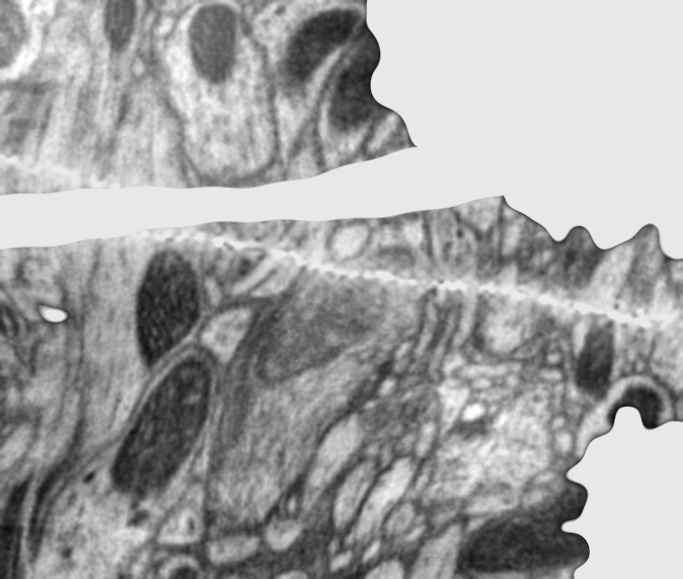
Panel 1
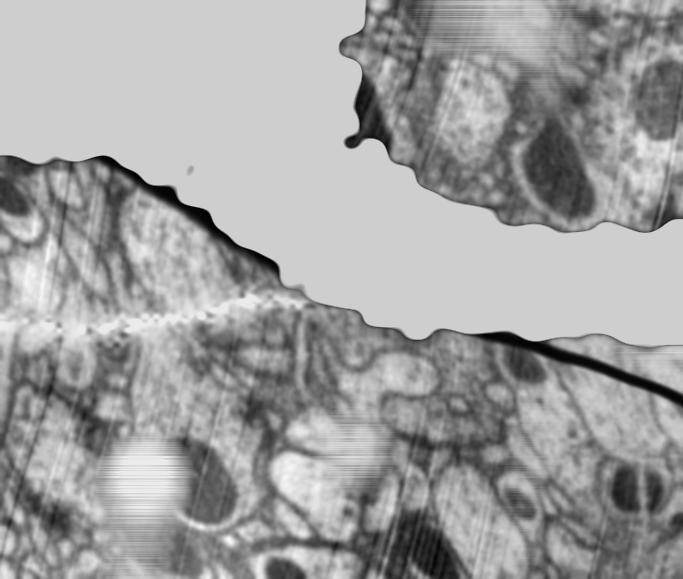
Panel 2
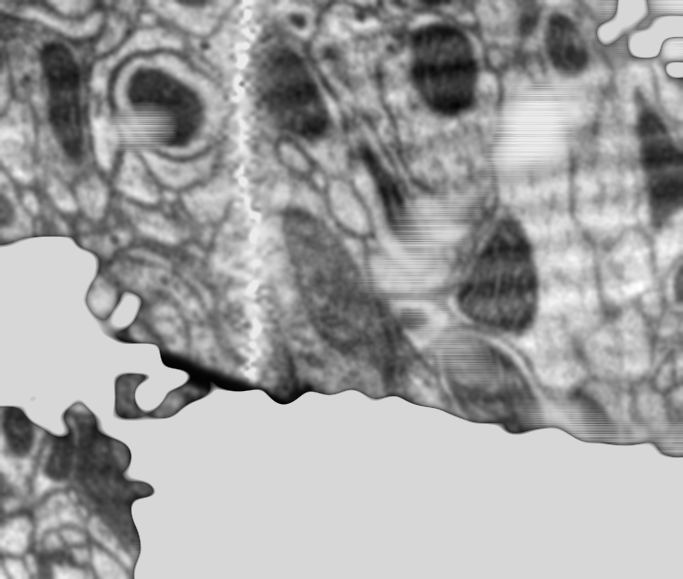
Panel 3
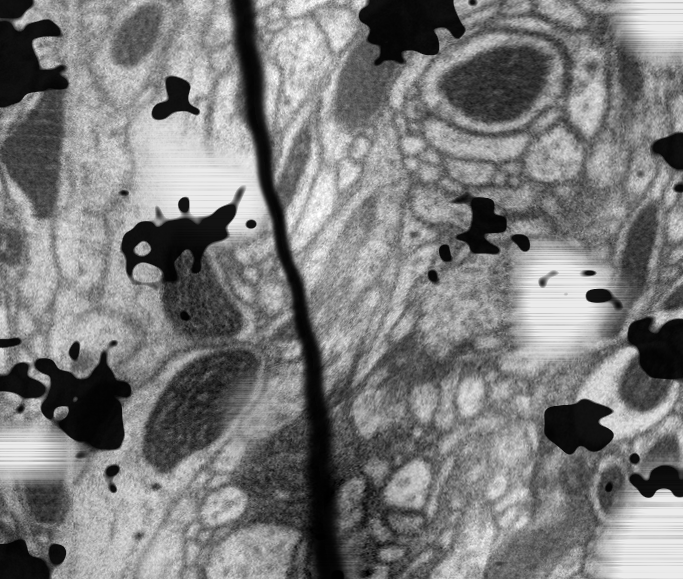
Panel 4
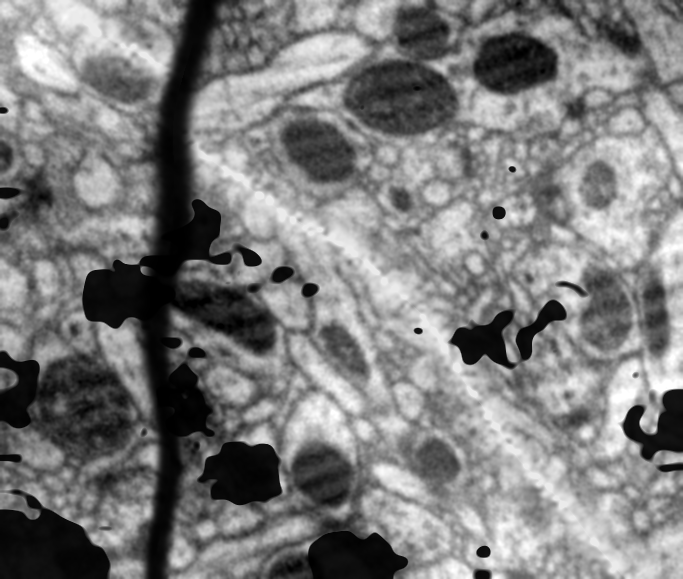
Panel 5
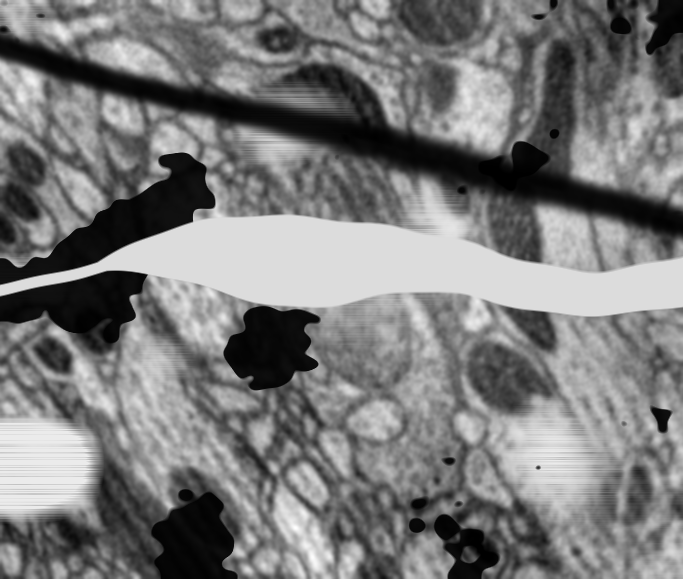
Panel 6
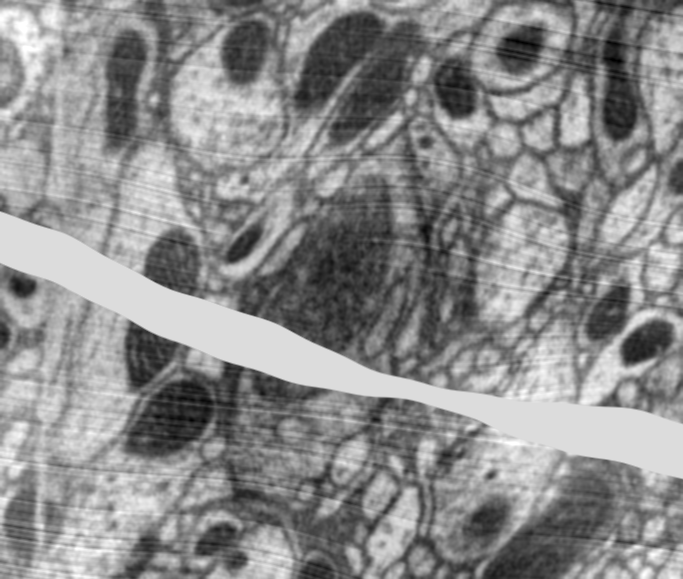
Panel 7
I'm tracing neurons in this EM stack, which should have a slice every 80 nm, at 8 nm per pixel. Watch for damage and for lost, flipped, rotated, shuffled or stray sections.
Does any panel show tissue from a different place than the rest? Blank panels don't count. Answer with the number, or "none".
5

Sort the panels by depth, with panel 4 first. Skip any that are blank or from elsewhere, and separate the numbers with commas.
4, 3, 1, 7, 6, 2

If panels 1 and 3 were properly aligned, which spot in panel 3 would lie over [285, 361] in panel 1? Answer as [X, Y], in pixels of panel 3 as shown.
[372, 355]

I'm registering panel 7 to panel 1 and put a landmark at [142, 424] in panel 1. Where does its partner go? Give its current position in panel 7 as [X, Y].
[145, 419]

